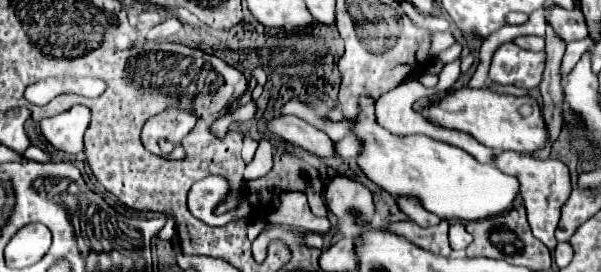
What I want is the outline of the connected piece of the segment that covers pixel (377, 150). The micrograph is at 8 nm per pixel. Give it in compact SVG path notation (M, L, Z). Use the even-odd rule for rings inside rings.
M363 100L361 114L355 118L357 126L353 134L363 140L363 152L357 162L363 174L389 194L409 194L423 200L427 210L439 218L471 222L485 220L509 212L513 200L519 194L519 180L515 176L499 172L493 164L481 164L465 150L427 138L427 136L391 136L375 124L375 102Z

